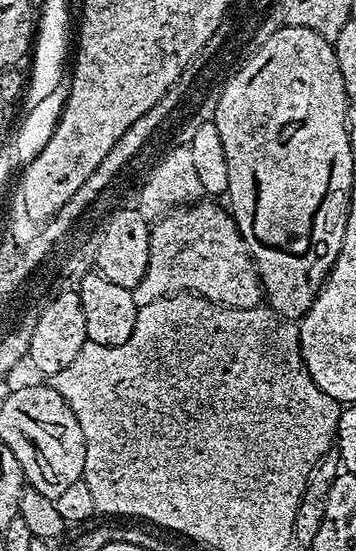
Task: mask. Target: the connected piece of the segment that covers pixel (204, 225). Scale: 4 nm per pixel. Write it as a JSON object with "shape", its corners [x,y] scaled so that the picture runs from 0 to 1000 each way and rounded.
{"shape":[[[559,365],[542,372],[525,372],[508,379],[492,379],[447,396],[421,416],[421,457],[416,459],[416,488],[404,495],[404,503],[393,510],[393,517],[376,521],[376,552],[385,557],[404,554],[427,554],[427,546],[441,543],[463,543],[480,532],[542,532],[559,535],[565,543],[584,550],[610,550],[615,557],[660,557],[677,564],[694,564],[699,557],[728,555],[742,543],[742,523],[736,508],[725,505],[725,495],[713,481],[713,472],[691,456],[685,437],[669,421],[669,410],[657,407],[657,392],[646,388],[632,374],[610,376],[601,365]]]}

